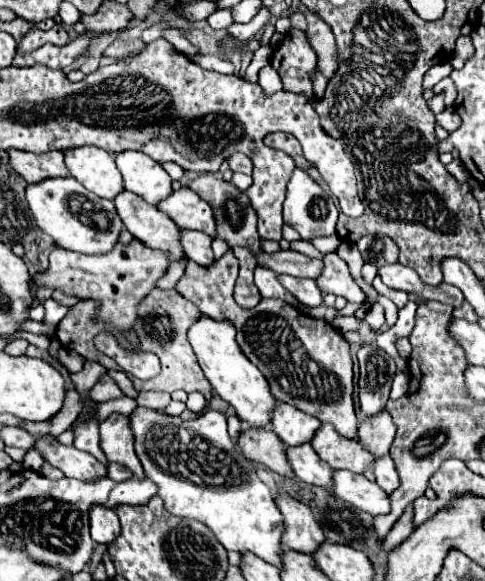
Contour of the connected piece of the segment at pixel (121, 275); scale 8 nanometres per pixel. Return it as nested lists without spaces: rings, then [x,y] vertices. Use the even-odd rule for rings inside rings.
[[[132,238],[130,244],[116,242],[112,252],[104,252],[100,256],[84,256],[80,252],[68,252],[60,246],[54,246],[50,252],[50,266],[46,272],[38,272],[32,276],[32,286],[36,288],[52,288],[62,290],[68,296],[76,298],[90,298],[98,302],[96,322],[116,328],[124,334],[124,338],[138,348],[140,338],[132,332],[136,322],[136,312],[142,300],[148,296],[150,290],[156,288],[156,282],[166,274],[170,266],[170,256],[166,252],[148,248],[144,242]]]

